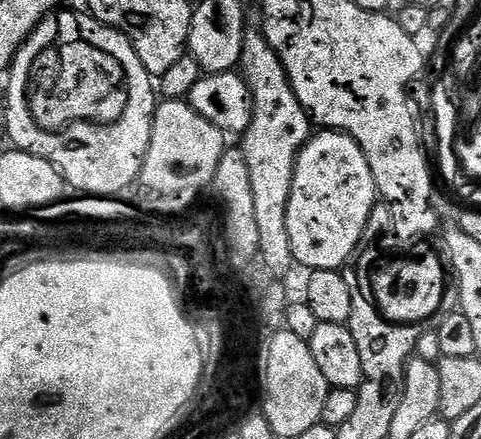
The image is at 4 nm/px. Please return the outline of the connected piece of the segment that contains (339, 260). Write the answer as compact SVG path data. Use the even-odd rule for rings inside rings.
M316 131L295 159L287 203L289 246L293 246L295 264L316 272L342 269L362 245L363 231L376 203L373 170L369 170L357 141L343 132Z

